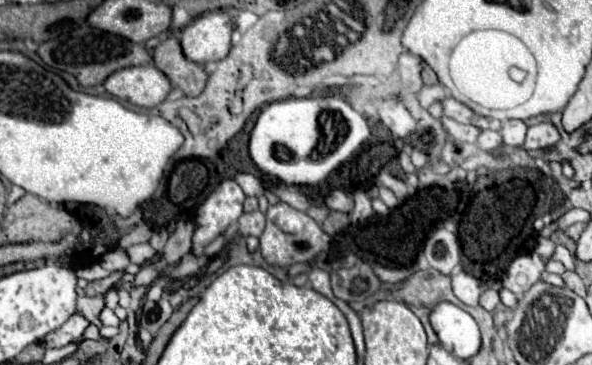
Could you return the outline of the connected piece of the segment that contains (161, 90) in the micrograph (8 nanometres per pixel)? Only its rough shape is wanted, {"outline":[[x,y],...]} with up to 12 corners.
{"outline":[[149,63],[115,71],[105,89],[157,107],[173,87]]}

